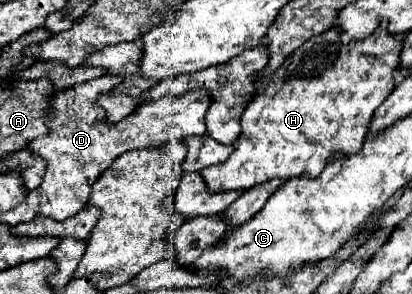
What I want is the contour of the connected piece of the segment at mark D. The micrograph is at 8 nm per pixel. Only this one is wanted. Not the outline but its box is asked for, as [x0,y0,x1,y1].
[26,74,210,220]

